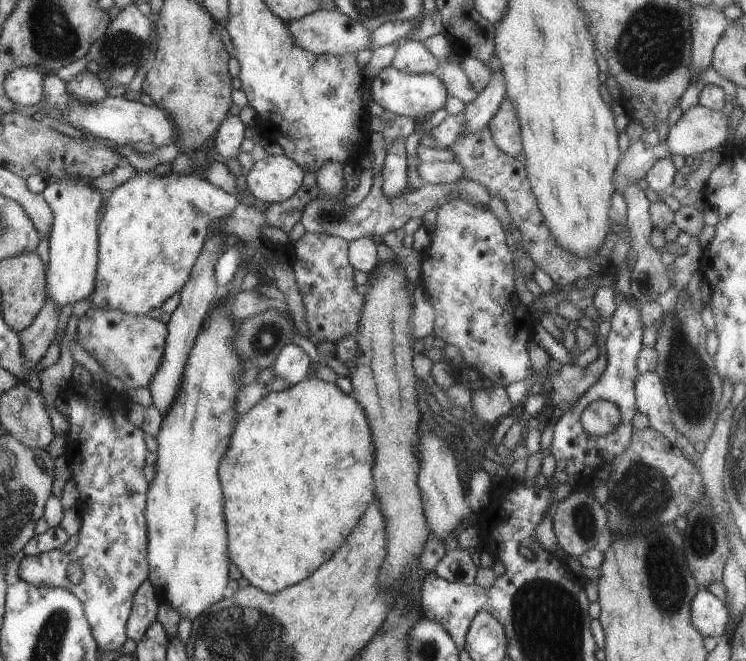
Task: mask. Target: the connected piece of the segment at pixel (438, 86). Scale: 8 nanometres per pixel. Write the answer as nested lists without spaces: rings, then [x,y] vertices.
[[[392,66],[380,70],[371,79],[368,87],[373,102],[377,102],[385,110],[400,115],[401,119],[408,116],[416,122],[426,119],[437,110],[444,108],[448,95],[444,82],[436,74],[407,75]]]

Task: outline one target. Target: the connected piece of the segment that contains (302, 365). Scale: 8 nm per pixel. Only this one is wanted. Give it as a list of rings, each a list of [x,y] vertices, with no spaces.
[[[295,343],[286,344],[272,364],[276,378],[295,385],[308,376],[313,360]]]

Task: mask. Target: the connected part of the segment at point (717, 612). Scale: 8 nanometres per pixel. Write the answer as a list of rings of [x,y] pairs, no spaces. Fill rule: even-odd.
[[[700,588],[691,602],[691,619],[704,637],[726,633],[729,612],[726,603],[709,590]]]

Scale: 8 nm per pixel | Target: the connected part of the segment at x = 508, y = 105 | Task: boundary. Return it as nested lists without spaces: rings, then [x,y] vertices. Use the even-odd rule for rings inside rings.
[[[505,96],[488,126],[496,146],[513,157],[523,152],[521,126],[516,110],[512,99]]]

